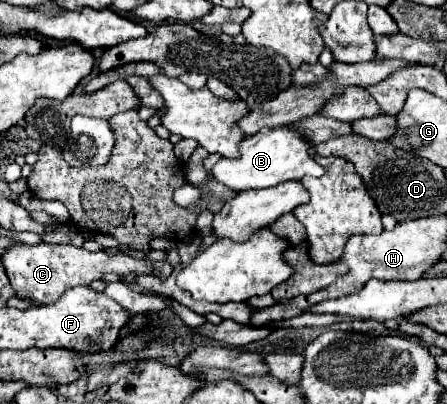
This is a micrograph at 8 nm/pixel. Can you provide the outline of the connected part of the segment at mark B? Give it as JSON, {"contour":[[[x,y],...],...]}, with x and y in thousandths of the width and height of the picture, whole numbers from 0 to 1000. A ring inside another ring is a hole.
{"contour":[[[647,309],[584,319],[575,334],[544,344],[535,374],[539,374],[539,389],[494,394],[477,413],[477,438],[490,453],[503,453],[508,463],[517,463],[521,473],[593,468],[593,463],[615,463],[633,448],[678,443],[682,433],[700,433],[700,438],[723,433],[723,413],[700,389],[700,359]]]}

